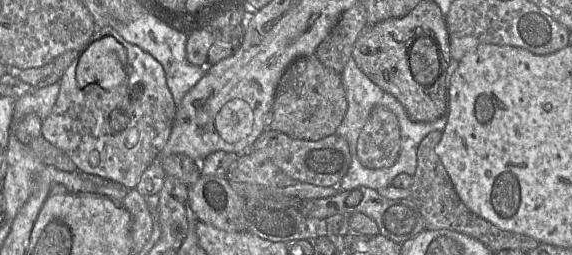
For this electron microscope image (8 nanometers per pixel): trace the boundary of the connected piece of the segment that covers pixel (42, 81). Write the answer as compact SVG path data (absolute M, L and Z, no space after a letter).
M67 51L41 67L16 71L17 76L33 88L53 85L60 82L64 72L78 55L79 51Z

